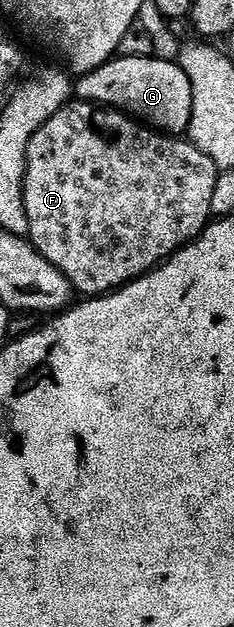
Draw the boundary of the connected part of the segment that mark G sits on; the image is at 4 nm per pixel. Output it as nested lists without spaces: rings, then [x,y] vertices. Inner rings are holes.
[[[152,55],[116,56],[97,67],[97,71],[82,74],[74,82],[73,93],[78,100],[89,101],[104,109],[117,109],[168,137],[182,138],[191,126],[193,87],[189,75],[185,75],[183,68],[174,61],[162,61]]]

